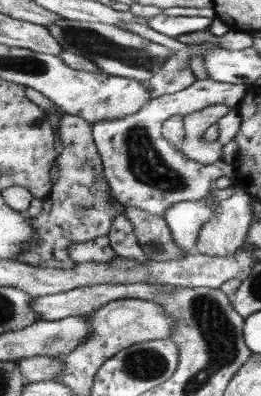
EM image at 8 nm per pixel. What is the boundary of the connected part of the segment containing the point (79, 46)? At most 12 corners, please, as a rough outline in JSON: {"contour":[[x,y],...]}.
{"contour":[[60,18],[45,27],[101,73],[149,81],[178,50],[122,26]]}

